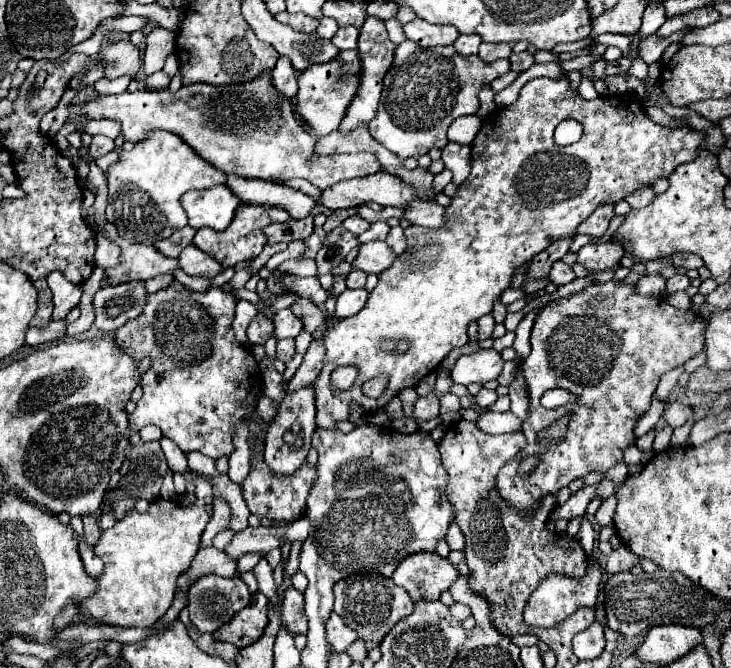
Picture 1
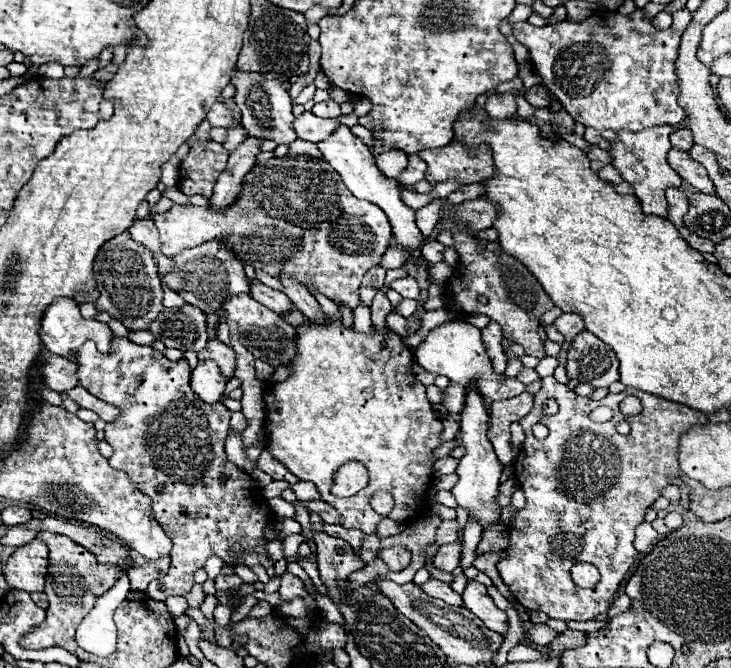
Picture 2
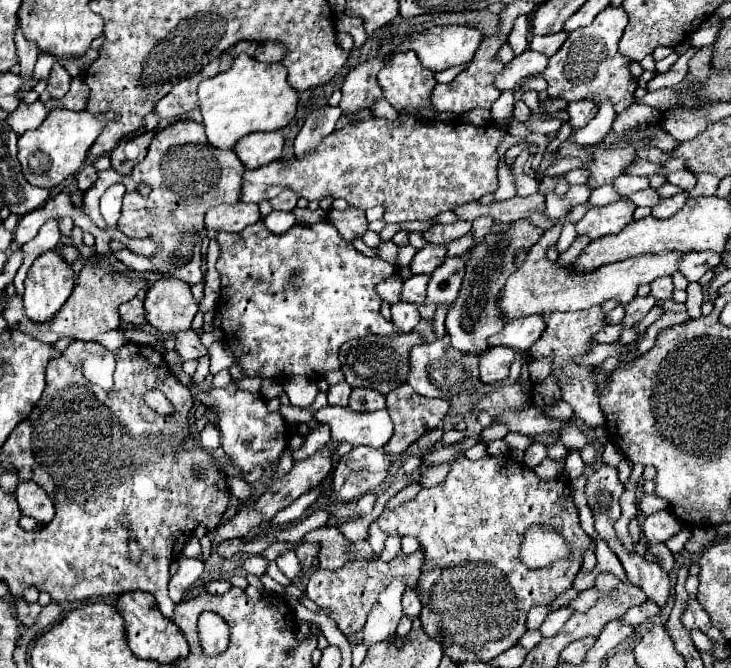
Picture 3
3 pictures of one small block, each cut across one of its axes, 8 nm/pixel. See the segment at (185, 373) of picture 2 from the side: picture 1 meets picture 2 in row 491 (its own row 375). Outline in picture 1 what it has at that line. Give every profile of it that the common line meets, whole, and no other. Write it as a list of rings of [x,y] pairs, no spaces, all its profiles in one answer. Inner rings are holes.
[[[174,280],[168,288],[158,290],[154,294],[146,294],[142,314],[114,332],[114,344],[122,348],[126,354],[130,354],[136,362],[140,362],[146,356],[152,360],[152,368],[140,376],[140,386],[144,394],[136,403],[134,412],[128,416],[130,428],[138,432],[142,426],[154,424],[162,430],[162,436],[176,442],[180,450],[198,450],[202,454],[212,452],[204,456],[212,456],[214,460],[222,454],[230,456],[234,452],[232,426],[238,420],[248,420],[250,442],[256,434],[256,422],[262,422],[256,416],[256,396],[260,394],[262,376],[250,350],[242,346],[234,336],[232,320],[236,298],[230,294],[232,292],[229,284],[224,285],[224,290],[212,288],[208,292],[196,294],[186,292],[184,286],[178,280]]]

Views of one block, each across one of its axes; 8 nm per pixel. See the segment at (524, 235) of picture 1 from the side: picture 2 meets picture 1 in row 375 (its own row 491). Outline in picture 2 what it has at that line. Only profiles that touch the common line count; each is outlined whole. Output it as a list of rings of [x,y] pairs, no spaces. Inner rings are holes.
[[[328,318],[328,324],[326,326],[318,326],[314,322],[310,322],[308,326],[302,326],[302,328],[296,328],[298,330],[298,356],[290,362],[290,368],[292,368],[292,374],[278,382],[278,384],[270,384],[268,386],[268,392],[264,394],[264,402],[266,402],[266,426],[268,426],[268,450],[274,454],[274,458],[278,458],[294,476],[298,476],[300,480],[306,480],[306,482],[314,482],[320,490],[320,496],[324,502],[328,502],[330,506],[334,506],[340,514],[342,514],[342,526],[344,528],[358,528],[362,530],[364,534],[376,534],[376,526],[382,522],[382,516],[378,512],[374,512],[370,508],[370,498],[376,494],[376,492],[390,492],[394,496],[394,510],[388,514],[388,518],[392,520],[412,520],[410,516],[418,512],[420,504],[426,502],[426,492],[432,484],[430,476],[434,474],[432,470],[432,464],[434,464],[434,450],[442,446],[442,420],[434,414],[428,398],[426,398],[426,388],[422,386],[422,382],[418,382],[418,378],[414,378],[414,374],[410,374],[412,370],[412,364],[414,364],[414,354],[412,350],[406,350],[402,344],[400,344],[400,336],[386,330],[384,334],[378,334],[378,332],[370,332],[370,334],[362,334],[362,332],[356,332],[354,328],[344,328],[340,320],[330,320]],[[350,460],[356,460],[360,462],[368,472],[370,472],[370,486],[362,488],[358,494],[350,496],[350,498],[338,498],[338,496],[332,496],[332,486],[334,486],[334,474],[338,470],[338,466],[344,466],[346,462]]]

